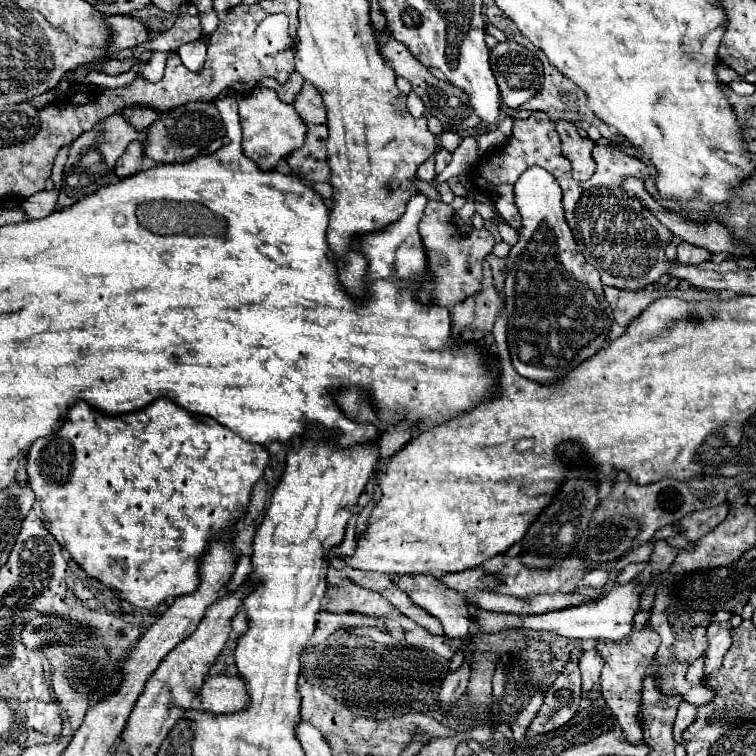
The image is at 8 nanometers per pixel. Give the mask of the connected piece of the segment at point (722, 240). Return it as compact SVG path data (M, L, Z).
M626 177L626 181L622 181L622 189L626 189L630 197L638 197L638 201L642 201L642 205L646 205L646 209L650 209L650 213L682 241L704 247L712 253L750 253L748 245L732 243L728 229L718 221L710 219L706 225L700 225L662 207L654 197L648 195L640 179Z

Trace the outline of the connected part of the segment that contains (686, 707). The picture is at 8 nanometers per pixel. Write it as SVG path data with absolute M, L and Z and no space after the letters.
M686 701L680 703L678 715L676 715L676 721L674 721L674 741L676 741L676 743L684 743L682 733L684 733L684 729L694 721L696 709L698 709L696 705L690 705L690 703L686 703Z

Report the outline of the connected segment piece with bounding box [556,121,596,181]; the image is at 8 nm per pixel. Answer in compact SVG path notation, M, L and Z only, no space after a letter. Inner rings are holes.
M558 121L556 131L562 141L562 153L572 163L572 177L576 181L588 181L594 173L592 149L596 143L588 137L582 137L580 129L568 121Z

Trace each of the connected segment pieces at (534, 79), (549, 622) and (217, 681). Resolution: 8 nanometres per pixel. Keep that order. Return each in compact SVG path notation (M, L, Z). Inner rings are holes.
M502 41L498 43L492 51L490 51L490 65L502 95L502 103L508 109L518 109L520 105L524 105L528 99L532 99L544 83L544 71L542 71L542 63L538 59L538 55L530 49L526 49L524 45L516 43L516 41Z
M636 581L618 587L614 585L608 595L604 595L598 603L582 603L582 605L572 605L570 609L560 609L560 611L550 611L542 615L512 615L512 613L494 613L494 611L474 611L470 609L470 615L478 617L480 625L488 633L502 631L506 627L522 627L522 629L532 629L532 631L550 631L558 633L570 639L608 639L608 641L624 641L632 633L632 617L638 611L638 593L640 587Z
M228 675L208 677L198 689L196 697L200 699L198 705L210 713L232 713L244 709L248 703L242 679Z

